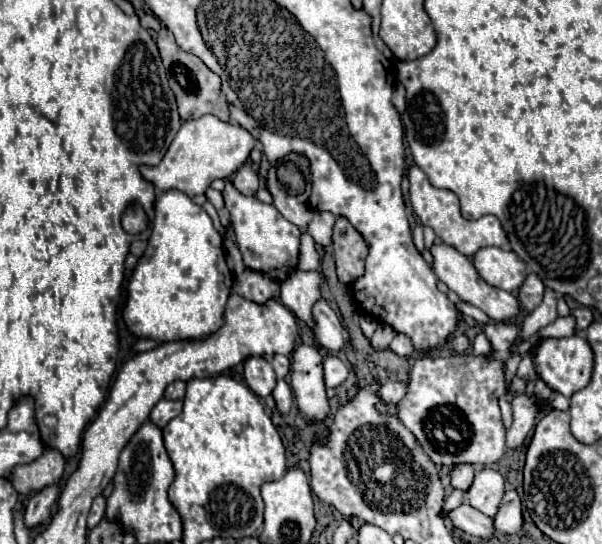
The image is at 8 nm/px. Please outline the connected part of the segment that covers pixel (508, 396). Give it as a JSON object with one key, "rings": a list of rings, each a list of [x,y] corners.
{"rings":[[[507,390],[507,392],[499,398],[499,406],[501,406],[501,414],[503,414],[503,424],[505,424],[505,428],[509,428],[511,422],[513,422],[513,418],[511,418],[511,402],[513,402],[513,398],[515,398],[515,392],[513,392],[513,390]]]}

